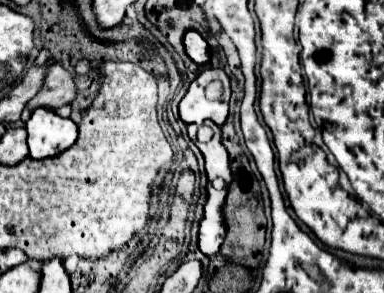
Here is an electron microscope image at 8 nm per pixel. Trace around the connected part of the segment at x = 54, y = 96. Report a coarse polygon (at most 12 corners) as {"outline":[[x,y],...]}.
{"outline":[[61,64],[47,72],[41,92],[27,104],[57,110],[73,102],[77,84]]}

